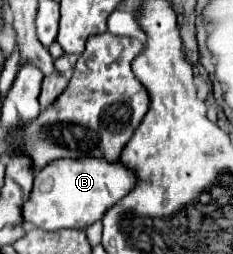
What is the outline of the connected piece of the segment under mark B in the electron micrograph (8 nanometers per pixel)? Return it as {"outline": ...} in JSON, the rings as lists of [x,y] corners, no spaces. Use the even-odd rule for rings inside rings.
{"outline":[[[97,156],[53,160],[35,176],[29,202],[23,206],[23,218],[41,230],[61,228],[87,228],[103,218],[103,214],[125,198],[137,186],[135,170],[127,168],[121,160],[109,162]]]}

